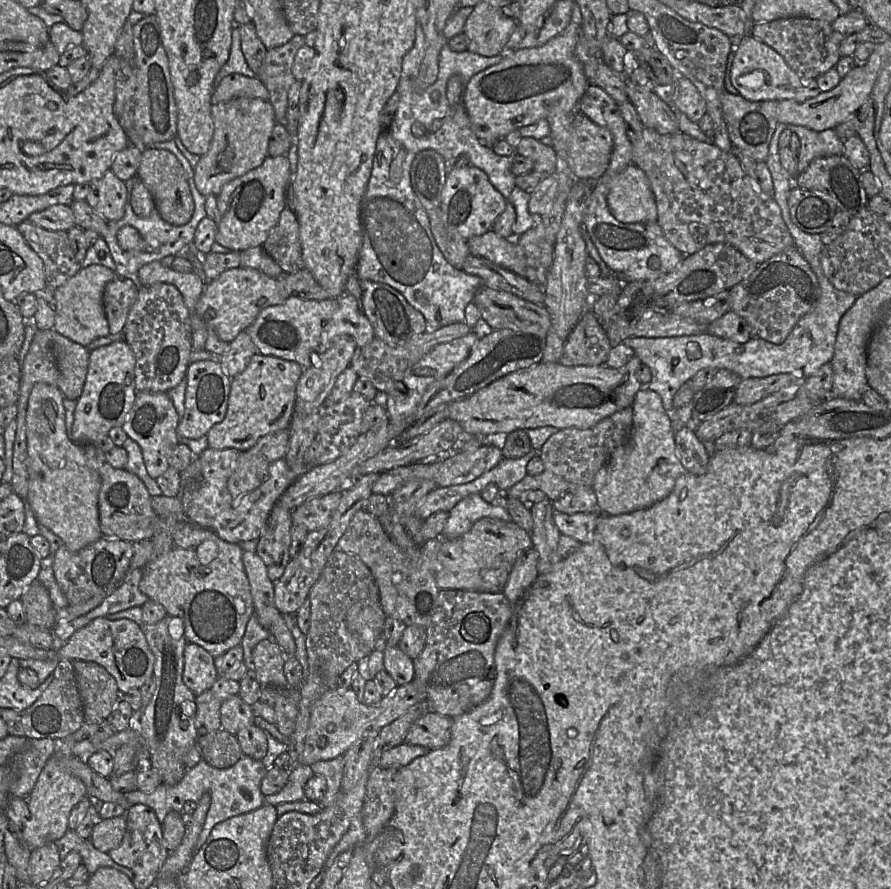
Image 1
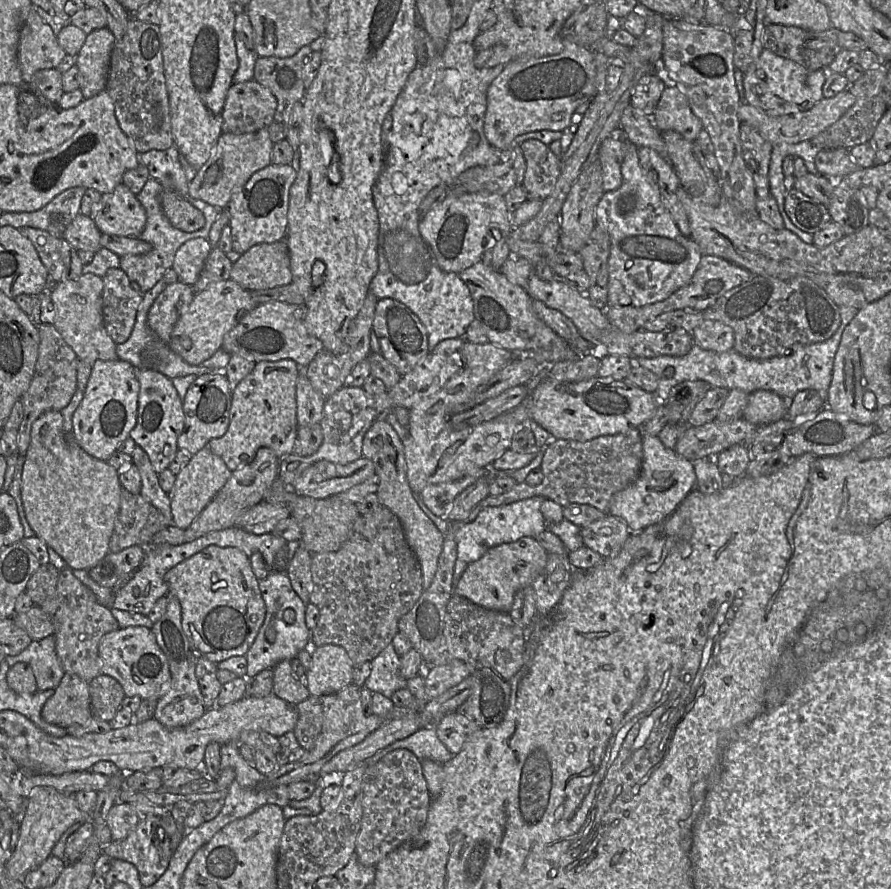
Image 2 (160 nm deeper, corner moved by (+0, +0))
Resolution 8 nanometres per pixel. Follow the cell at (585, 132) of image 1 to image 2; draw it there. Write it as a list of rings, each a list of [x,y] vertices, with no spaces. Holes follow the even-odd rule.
[[[616,135],[601,144],[598,160],[602,166],[605,192],[618,189],[623,183],[622,163],[626,153],[626,141]]]

